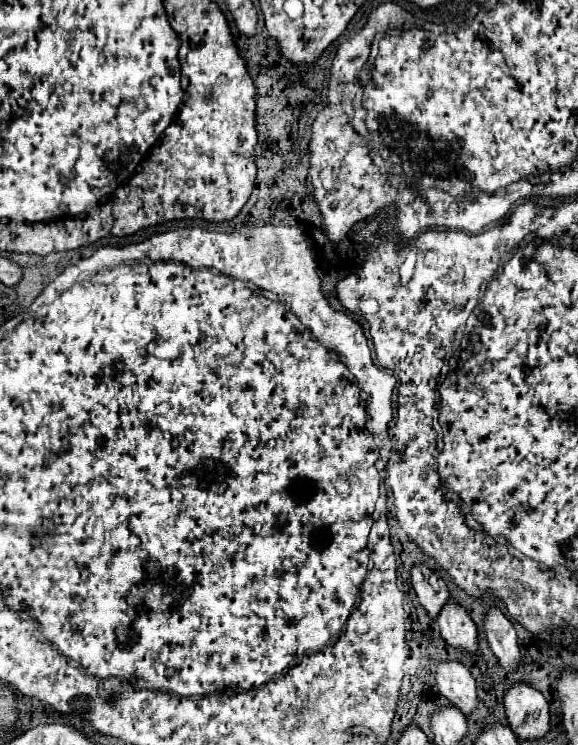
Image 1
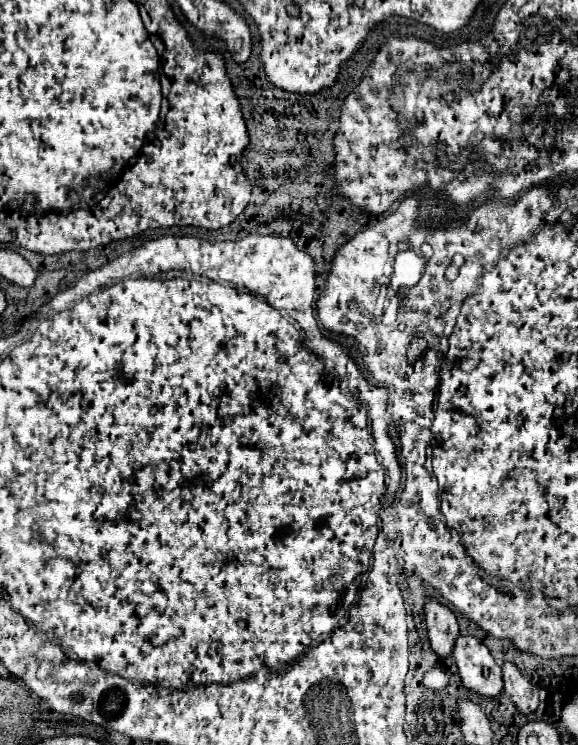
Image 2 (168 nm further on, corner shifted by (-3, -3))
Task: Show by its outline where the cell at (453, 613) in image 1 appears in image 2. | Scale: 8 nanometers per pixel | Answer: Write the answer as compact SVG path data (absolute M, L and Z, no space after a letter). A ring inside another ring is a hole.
M458 636L452 656L466 688L488 698L494 698L502 692L502 668L478 638Z

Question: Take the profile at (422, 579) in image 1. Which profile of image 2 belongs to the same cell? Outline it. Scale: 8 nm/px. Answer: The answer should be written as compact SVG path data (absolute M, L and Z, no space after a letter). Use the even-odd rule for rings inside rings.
M428 598L424 604L426 614L426 626L428 626L428 638L432 644L432 650L438 656L448 656L452 652L454 640L458 636L458 622L456 614L440 604L436 598Z

